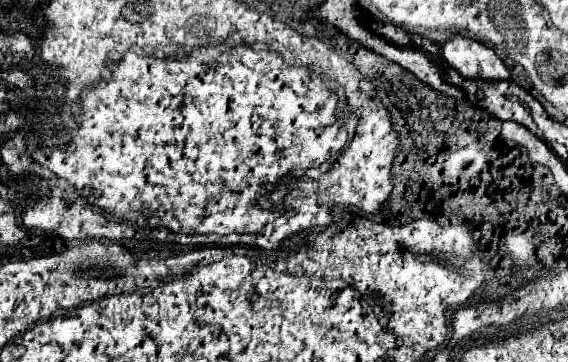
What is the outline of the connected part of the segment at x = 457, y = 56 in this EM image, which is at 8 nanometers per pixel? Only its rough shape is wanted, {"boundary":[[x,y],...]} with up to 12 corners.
{"boundary":[[455,35],[441,53],[463,77],[509,79],[505,63],[481,41]]}

